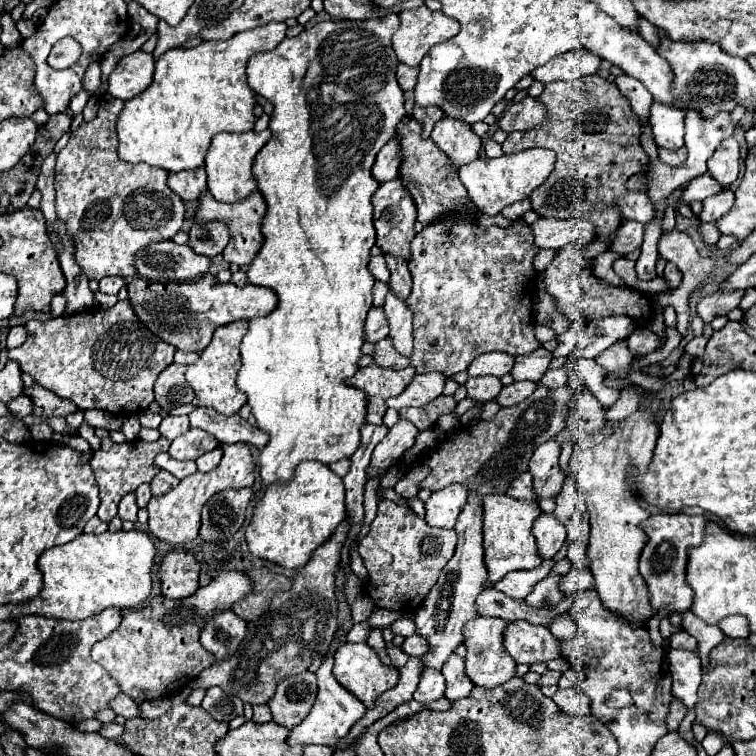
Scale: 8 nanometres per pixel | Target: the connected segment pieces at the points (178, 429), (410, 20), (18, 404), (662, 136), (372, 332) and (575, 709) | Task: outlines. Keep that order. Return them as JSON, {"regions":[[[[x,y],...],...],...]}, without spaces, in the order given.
{"regions":[[[[166,415],[158,427],[158,431],[162,433],[162,437],[166,437],[168,441],[174,441],[176,437],[184,435],[186,431],[190,429],[188,425],[188,417],[182,415],[182,417],[174,417],[174,415]]],[[[426,5],[400,13],[400,27],[392,37],[392,47],[396,57],[410,65],[418,67],[422,57],[440,41],[456,37],[460,23],[442,11],[432,11]]],[[[18,395],[18,399],[14,399],[14,401],[8,403],[8,409],[10,409],[16,417],[26,417],[26,415],[30,415],[32,409],[34,409],[32,397],[30,397],[30,395]]],[[[654,101],[650,109],[650,125],[658,147],[678,149],[684,145],[684,113],[680,109]]],[[[372,307],[368,311],[368,319],[366,319],[366,341],[376,343],[376,341],[384,339],[388,333],[390,333],[390,327],[388,327],[384,309],[382,307]]],[[[578,687],[558,689],[552,699],[568,715],[588,715],[590,713],[590,699]]]]}

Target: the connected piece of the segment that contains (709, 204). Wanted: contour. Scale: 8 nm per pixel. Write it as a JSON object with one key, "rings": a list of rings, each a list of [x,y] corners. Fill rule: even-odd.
{"rings":[[[724,189],[724,191],[708,197],[702,203],[704,209],[702,209],[702,213],[700,213],[698,219],[700,221],[716,221],[716,219],[720,219],[726,211],[730,211],[734,207],[734,199],[736,199],[736,195],[730,189]]]}

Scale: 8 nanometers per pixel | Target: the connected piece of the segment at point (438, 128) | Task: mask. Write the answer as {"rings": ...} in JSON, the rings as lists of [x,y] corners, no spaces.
{"rings":[[[450,117],[438,121],[430,137],[440,145],[440,149],[448,155],[450,165],[456,169],[476,161],[482,149],[482,139],[470,129],[470,125],[464,121],[454,121]]]}

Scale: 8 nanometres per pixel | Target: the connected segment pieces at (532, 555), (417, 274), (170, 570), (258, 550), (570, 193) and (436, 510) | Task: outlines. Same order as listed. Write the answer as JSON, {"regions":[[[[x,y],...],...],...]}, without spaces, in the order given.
{"regions":[[[[508,495],[484,497],[484,561],[490,569],[490,585],[500,581],[510,571],[536,569],[542,563],[536,539],[530,531],[538,511],[540,507],[536,501],[514,501]]],[[[466,211],[466,217],[456,217],[456,213],[450,213],[450,217],[440,217],[440,219],[436,219],[436,221],[432,221],[432,223],[428,223],[420,233],[416,233],[416,237],[412,239],[412,243],[410,243],[410,251],[412,251],[412,255],[410,255],[410,273],[412,273],[412,281],[414,281],[414,285],[412,285],[412,293],[410,293],[410,297],[408,297],[408,305],[410,305],[410,309],[412,309],[412,313],[414,313],[414,353],[410,355],[410,365],[416,369],[416,373],[430,373],[430,371],[440,371],[440,373],[444,373],[446,377],[452,377],[454,373],[460,373],[460,371],[466,371],[468,369],[468,365],[478,357],[478,355],[482,355],[482,353],[490,353],[490,351],[504,351],[504,353],[508,353],[508,355],[526,355],[526,353],[532,353],[534,349],[538,349],[540,347],[540,343],[536,341],[536,337],[534,337],[534,315],[532,315],[532,307],[534,307],[534,297],[536,297],[536,285],[534,285],[534,281],[536,281],[536,269],[534,269],[534,257],[538,255],[538,247],[534,245],[534,233],[532,233],[532,229],[530,229],[530,225],[520,217],[520,219],[516,219],[510,227],[486,227],[486,229],[482,229],[480,225],[478,225],[478,219],[476,217],[468,217],[468,211]]],[[[170,551],[162,559],[160,579],[162,579],[162,595],[168,599],[184,599],[194,595],[200,589],[198,583],[200,563],[188,551]]],[[[302,461],[290,483],[270,485],[254,507],[252,523],[246,529],[246,541],[252,555],[288,569],[306,565],[320,545],[324,545],[346,517],[344,483],[324,463]]],[[[586,75],[574,81],[552,81],[544,87],[538,99],[550,109],[550,123],[530,131],[508,133],[502,149],[508,155],[512,151],[524,151],[530,147],[552,149],[556,153],[556,167],[550,177],[530,195],[534,211],[540,217],[588,219],[594,225],[594,241],[608,241],[610,245],[616,237],[618,227],[622,225],[622,213],[616,207],[616,199],[626,193],[648,189],[648,155],[640,145],[640,125],[630,109],[630,101],[620,93],[616,83],[610,83],[600,75]]],[[[448,485],[432,493],[432,497],[424,503],[426,505],[426,523],[430,527],[444,527],[454,529],[462,507],[466,505],[468,491],[464,485]]]]}

